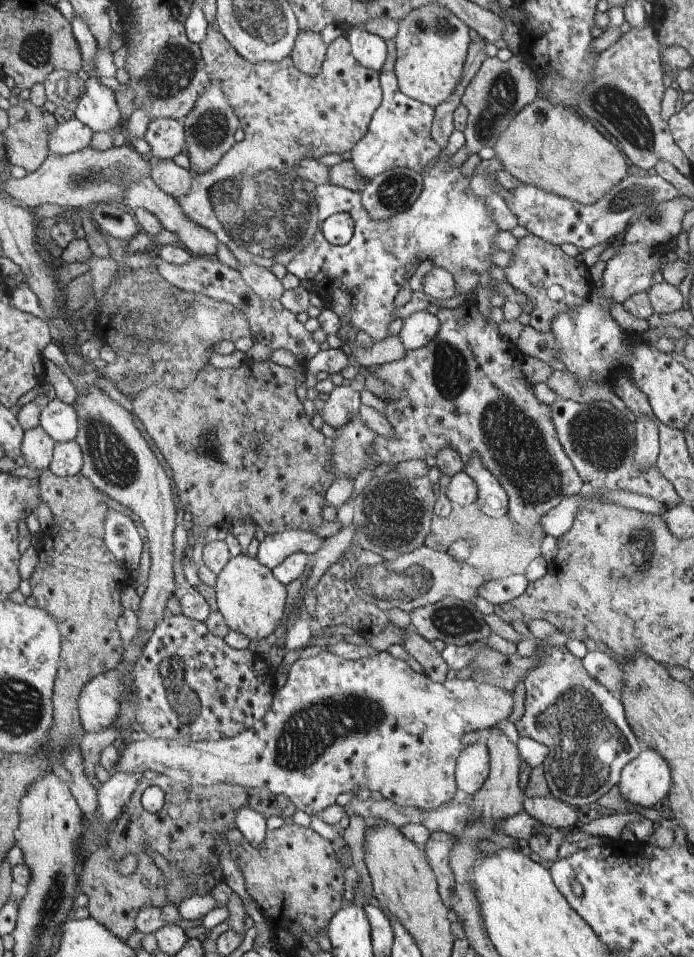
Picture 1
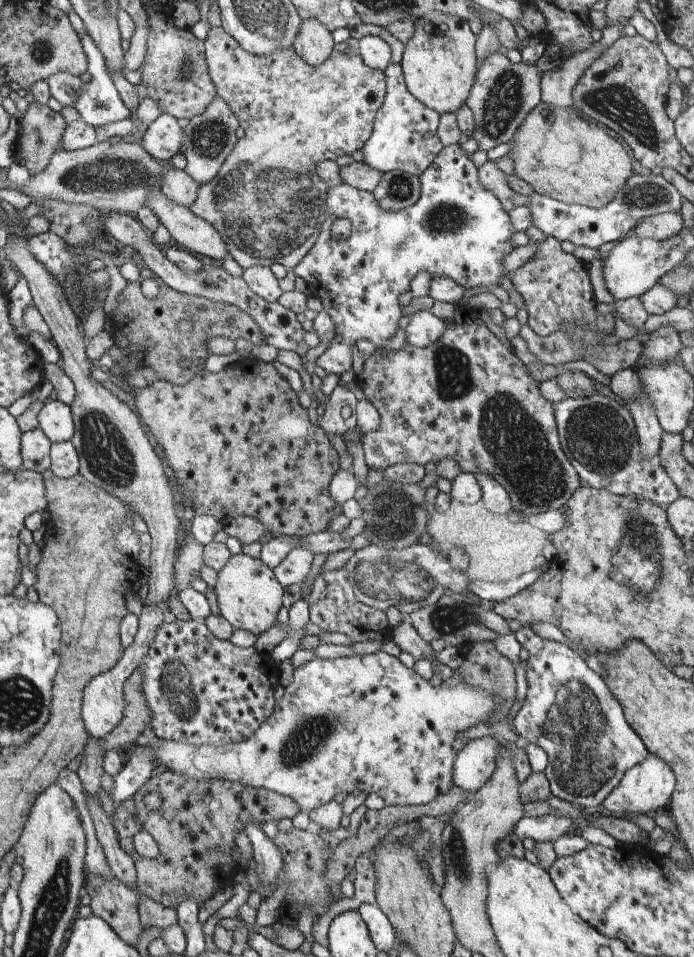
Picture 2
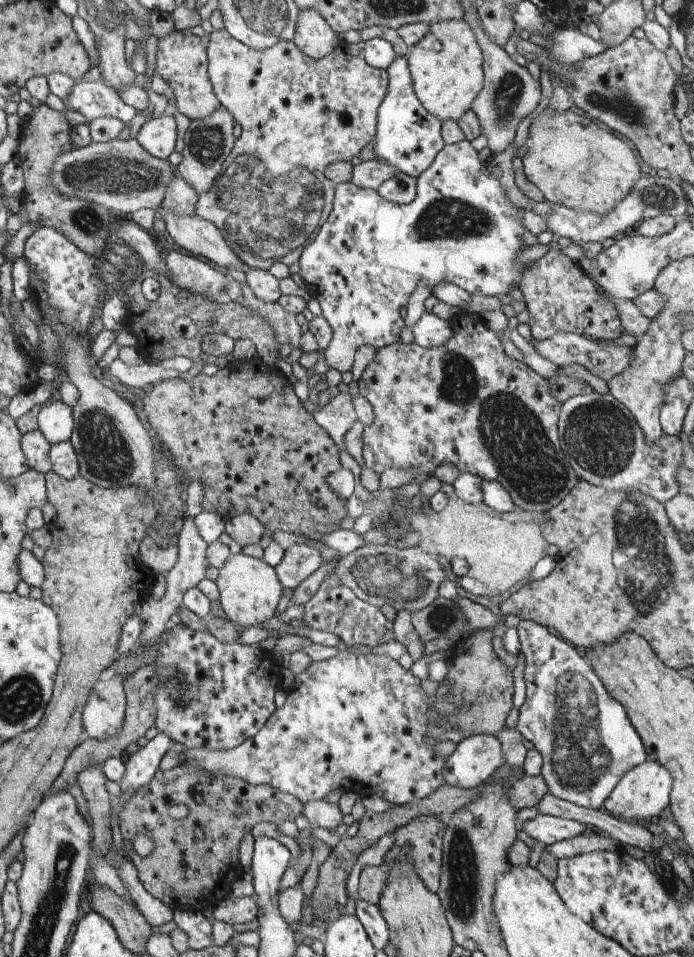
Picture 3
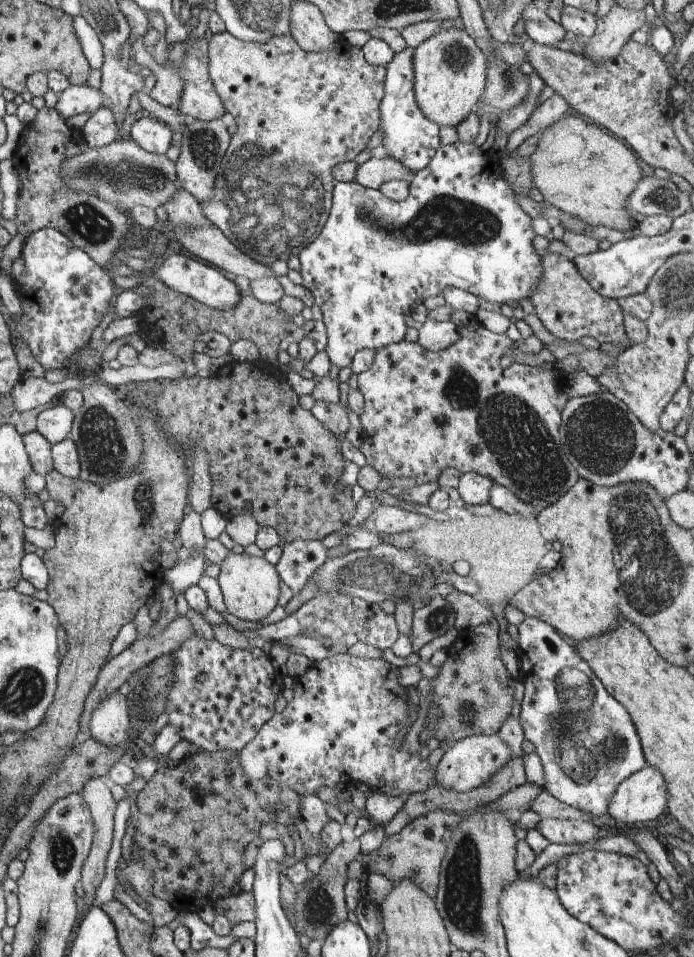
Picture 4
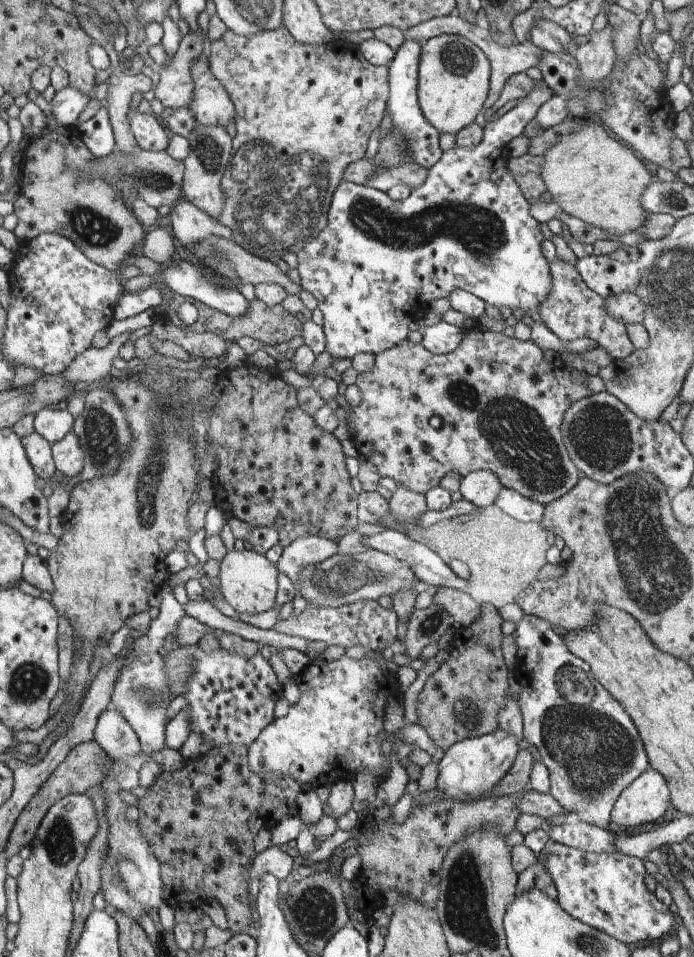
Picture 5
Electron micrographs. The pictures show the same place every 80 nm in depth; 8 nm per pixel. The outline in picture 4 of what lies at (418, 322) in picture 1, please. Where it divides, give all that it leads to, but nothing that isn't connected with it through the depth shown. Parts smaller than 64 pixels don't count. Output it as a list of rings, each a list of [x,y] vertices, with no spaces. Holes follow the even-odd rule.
[[[426,318],[424,324],[418,327],[418,344],[422,345],[429,352],[436,353],[438,350],[448,348],[458,340],[459,332],[456,325],[451,322],[438,322]]]

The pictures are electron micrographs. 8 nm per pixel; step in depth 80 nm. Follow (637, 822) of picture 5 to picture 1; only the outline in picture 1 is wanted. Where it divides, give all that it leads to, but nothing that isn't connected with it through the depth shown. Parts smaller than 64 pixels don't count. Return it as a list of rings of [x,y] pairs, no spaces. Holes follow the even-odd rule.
[[[643,746],[641,753],[621,772],[619,791],[632,806],[657,808],[672,788],[669,764],[652,748]]]

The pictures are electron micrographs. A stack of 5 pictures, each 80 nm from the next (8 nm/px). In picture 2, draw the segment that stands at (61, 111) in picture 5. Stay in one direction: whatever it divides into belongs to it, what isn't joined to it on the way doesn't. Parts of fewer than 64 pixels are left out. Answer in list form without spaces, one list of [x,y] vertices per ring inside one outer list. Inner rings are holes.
[[[80,35],[80,37],[82,36],[83,48],[88,55],[89,70],[94,74],[92,76],[92,81],[89,84],[85,84],[74,103],[74,107],[81,116],[80,118],[93,127],[133,118],[132,110],[124,104],[120,93],[116,90],[114,80],[107,71],[105,58],[100,52],[100,49],[96,46],[96,43],[92,40],[90,35]]]

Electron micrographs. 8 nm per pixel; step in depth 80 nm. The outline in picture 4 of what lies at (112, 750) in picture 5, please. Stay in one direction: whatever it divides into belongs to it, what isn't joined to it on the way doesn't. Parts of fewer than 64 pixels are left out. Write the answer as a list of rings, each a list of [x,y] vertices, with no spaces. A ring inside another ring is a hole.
[[[116,690],[108,700],[100,702],[90,716],[91,739],[106,746],[124,746],[131,735],[131,719],[127,696]]]

